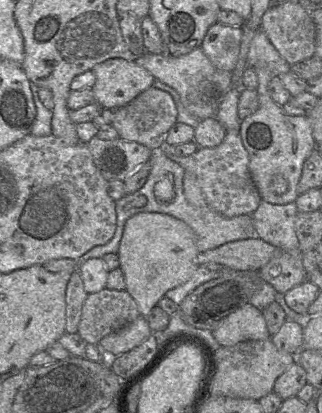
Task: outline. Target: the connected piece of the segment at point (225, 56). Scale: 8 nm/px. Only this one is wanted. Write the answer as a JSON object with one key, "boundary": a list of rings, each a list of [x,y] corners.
{"boundary":[[[215,23],[207,31],[201,48],[218,69],[232,72],[241,49],[242,28]]]}

